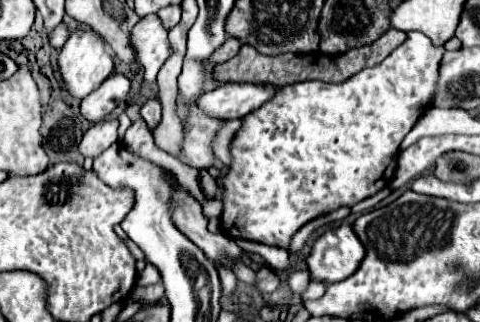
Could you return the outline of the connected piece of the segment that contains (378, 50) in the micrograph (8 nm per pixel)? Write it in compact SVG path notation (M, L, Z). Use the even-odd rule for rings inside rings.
M392 28L386 34L382 34L376 42L372 42L370 46L354 48L354 50L348 50L346 54L336 54L336 56L322 54L322 52L310 52L310 54L288 52L288 54L278 54L278 56L266 56L266 54L258 54L258 50L254 50L254 46L242 44L240 52L232 60L218 64L214 68L214 80L218 80L218 82L256 82L256 84L272 84L272 86L296 84L296 82L304 82L304 80L322 80L322 82L340 84L346 78L360 72L362 68L380 64L404 40L406 40L406 34L402 30Z

